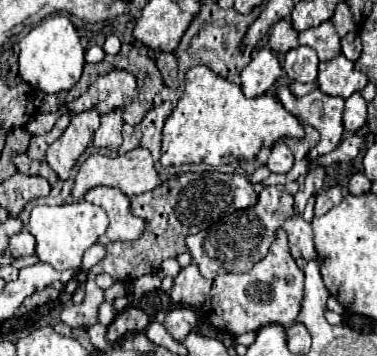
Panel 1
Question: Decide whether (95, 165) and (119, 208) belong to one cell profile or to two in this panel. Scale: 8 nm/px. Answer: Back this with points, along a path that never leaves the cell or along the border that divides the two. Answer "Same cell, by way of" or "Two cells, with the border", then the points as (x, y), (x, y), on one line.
Two cells, with the border (84, 199), (84, 195), (91, 188), (96, 188), (97, 186), (119, 188), (121, 192), (130, 197)

